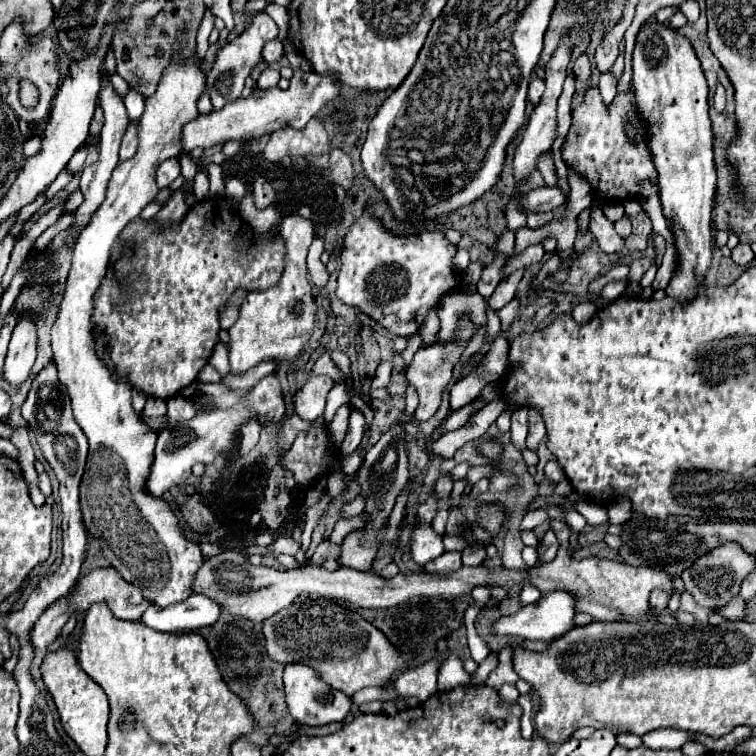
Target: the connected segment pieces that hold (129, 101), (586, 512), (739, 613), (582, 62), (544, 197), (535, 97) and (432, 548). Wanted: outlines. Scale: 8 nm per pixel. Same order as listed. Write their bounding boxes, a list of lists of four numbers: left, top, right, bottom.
[[124,89,144,121],[575,500,608,527],[716,595,746,619],[574,55,592,89],[522,185,566,213],[528,77,544,105],[410,523,444,565]]

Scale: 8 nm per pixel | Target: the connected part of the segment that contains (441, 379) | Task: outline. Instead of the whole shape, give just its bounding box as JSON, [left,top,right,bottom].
[406,313,476,421]

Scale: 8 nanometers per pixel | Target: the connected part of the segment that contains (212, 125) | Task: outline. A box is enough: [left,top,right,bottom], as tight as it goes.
[180,69,340,151]

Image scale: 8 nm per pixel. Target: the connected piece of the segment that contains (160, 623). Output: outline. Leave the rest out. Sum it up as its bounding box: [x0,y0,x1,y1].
[140,595,220,633]

